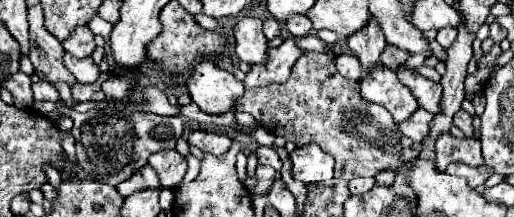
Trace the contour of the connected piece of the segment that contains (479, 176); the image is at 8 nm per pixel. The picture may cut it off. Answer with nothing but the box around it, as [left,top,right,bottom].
[446,162,492,188]

